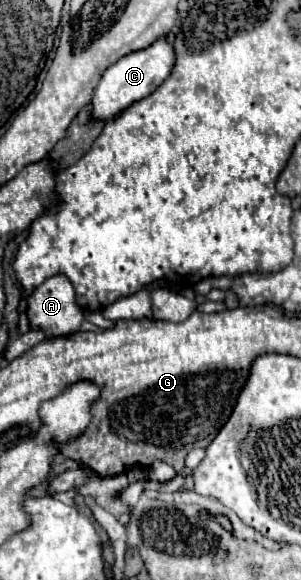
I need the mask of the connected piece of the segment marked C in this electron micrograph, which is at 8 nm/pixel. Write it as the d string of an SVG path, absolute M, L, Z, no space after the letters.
M166 37L156 39L146 49L132 51L132 53L124 55L122 59L118 59L114 65L110 65L104 71L100 83L98 83L96 91L94 91L94 97L92 97L92 107L94 107L92 115L96 119L108 121L114 115L118 115L118 111L124 111L130 103L134 103L138 99L144 99L146 95L150 95L172 73L174 61L176 61L176 53L174 53L172 43Z

